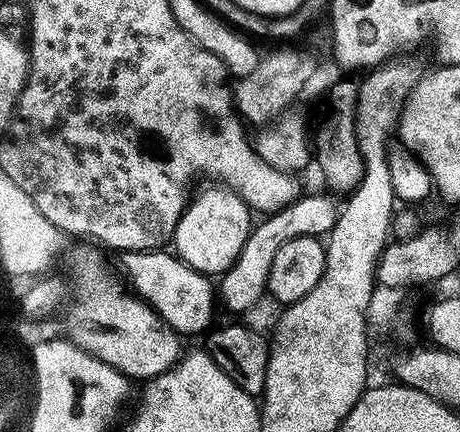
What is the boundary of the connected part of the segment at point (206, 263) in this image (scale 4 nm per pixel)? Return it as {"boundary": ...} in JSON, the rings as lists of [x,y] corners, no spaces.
{"boundary":[[[207,183],[199,194],[192,196],[187,202],[181,219],[175,228],[173,252],[189,267],[208,275],[222,275],[228,266],[241,255],[246,240],[253,228],[252,210],[242,199],[222,183]]]}

